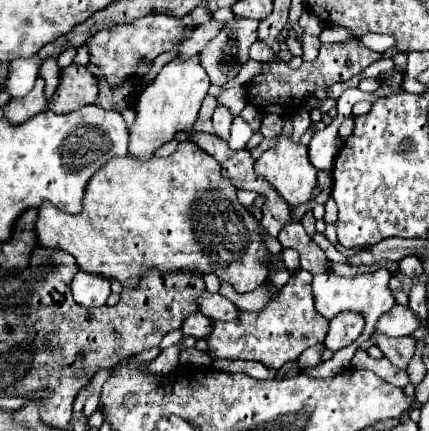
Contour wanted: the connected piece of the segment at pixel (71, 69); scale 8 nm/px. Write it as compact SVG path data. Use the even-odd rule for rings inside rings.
M69 65L63 71L65 75L59 79L59 87L49 101L49 109L53 113L71 113L83 105L97 101L99 83L87 67Z

